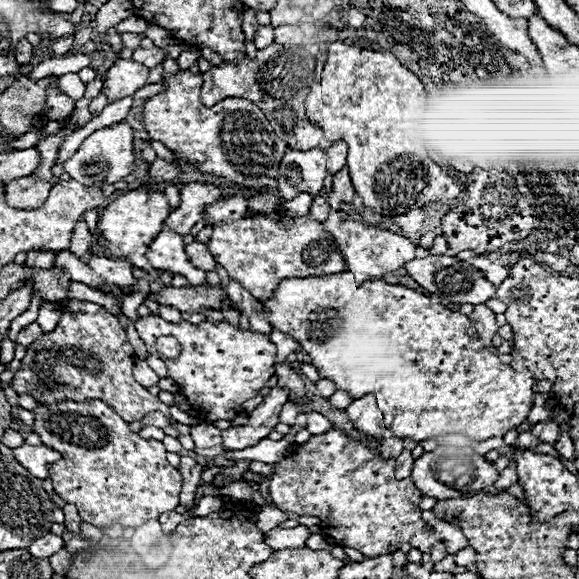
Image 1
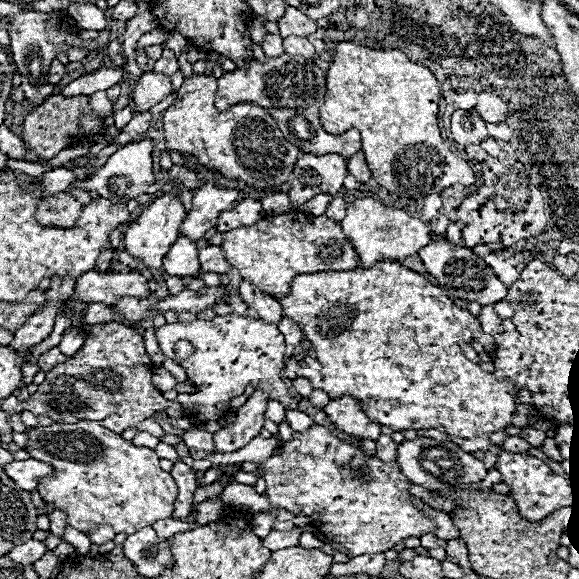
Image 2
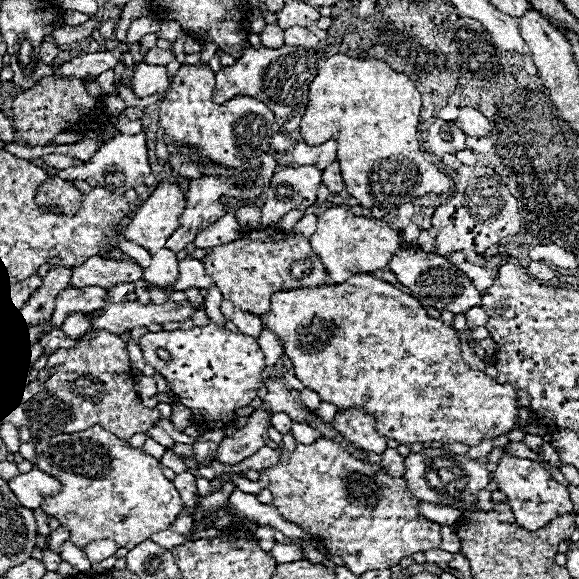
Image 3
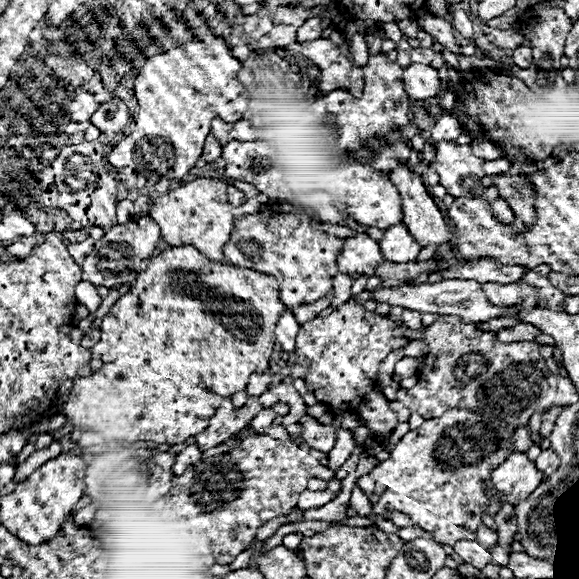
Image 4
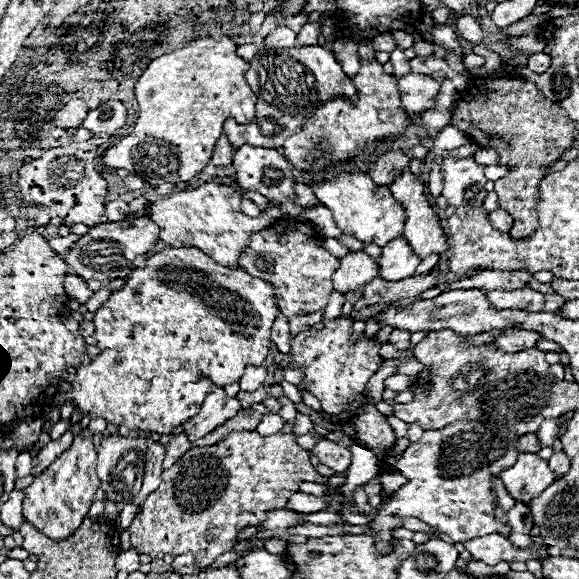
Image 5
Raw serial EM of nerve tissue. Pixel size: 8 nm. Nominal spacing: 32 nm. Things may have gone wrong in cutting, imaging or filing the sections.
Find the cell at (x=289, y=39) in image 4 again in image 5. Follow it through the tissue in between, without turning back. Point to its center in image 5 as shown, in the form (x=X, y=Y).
(x=283, y=38)

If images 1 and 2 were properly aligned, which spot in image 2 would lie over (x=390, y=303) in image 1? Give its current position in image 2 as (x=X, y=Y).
(x=397, y=289)

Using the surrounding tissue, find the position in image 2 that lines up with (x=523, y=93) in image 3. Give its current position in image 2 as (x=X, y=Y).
(x=544, y=78)

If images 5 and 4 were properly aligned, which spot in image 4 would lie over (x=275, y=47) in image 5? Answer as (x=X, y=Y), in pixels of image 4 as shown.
(x=272, y=44)

